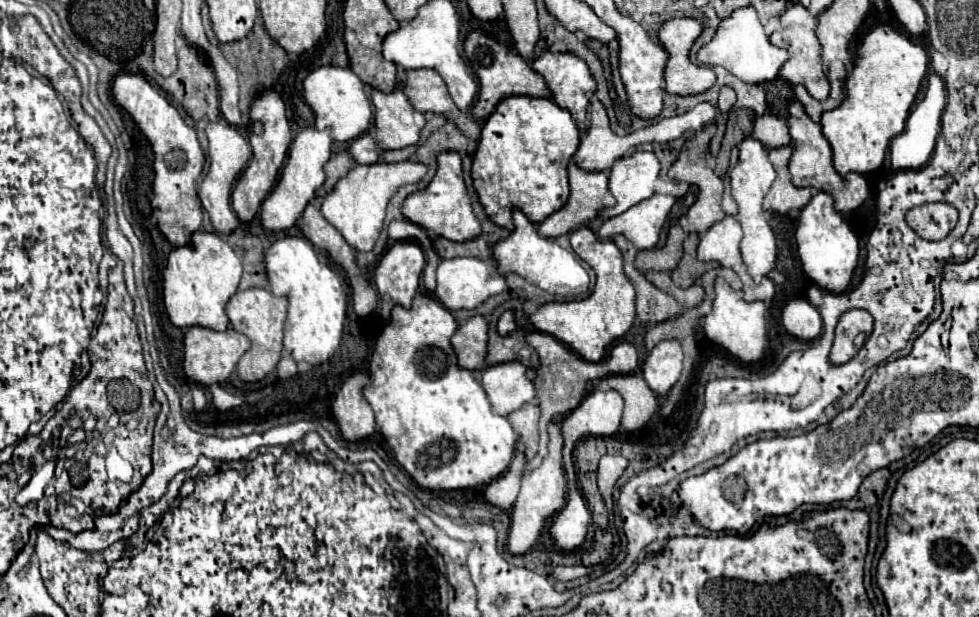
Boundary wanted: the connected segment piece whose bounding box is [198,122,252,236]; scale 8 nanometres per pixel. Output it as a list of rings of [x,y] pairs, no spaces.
[[[210,122],[206,126],[206,136],[208,136],[208,142],[210,142],[210,146],[208,146],[210,170],[208,170],[204,182],[198,190],[198,196],[202,200],[202,206],[210,214],[210,220],[212,220],[212,226],[216,228],[216,232],[222,234],[222,236],[228,236],[230,232],[240,228],[240,220],[230,206],[230,194],[232,194],[236,178],[246,168],[246,164],[252,156],[252,148],[250,148],[250,142],[246,142],[246,138],[234,126],[230,126],[226,122]]]

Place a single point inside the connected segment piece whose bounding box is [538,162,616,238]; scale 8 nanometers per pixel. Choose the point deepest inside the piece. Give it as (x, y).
(589, 193)

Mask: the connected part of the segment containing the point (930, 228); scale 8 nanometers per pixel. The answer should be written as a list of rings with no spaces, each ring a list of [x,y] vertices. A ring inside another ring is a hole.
[[[924,204],[908,210],[908,226],[924,240],[942,240],[958,222],[958,212],[950,204]]]

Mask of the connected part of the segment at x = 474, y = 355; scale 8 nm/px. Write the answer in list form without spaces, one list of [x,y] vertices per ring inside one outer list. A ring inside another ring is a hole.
[[[484,316],[470,318],[452,336],[458,366],[472,372],[482,370],[486,358],[486,344],[488,344],[488,322],[484,320]]]

